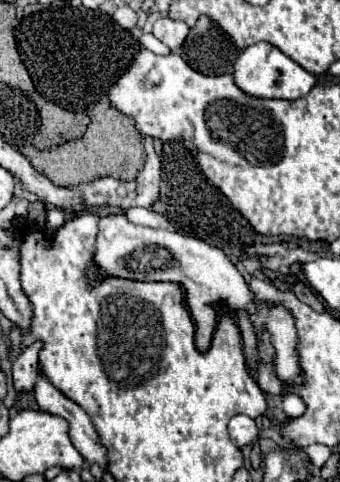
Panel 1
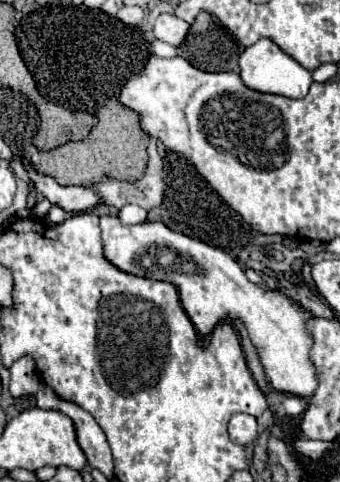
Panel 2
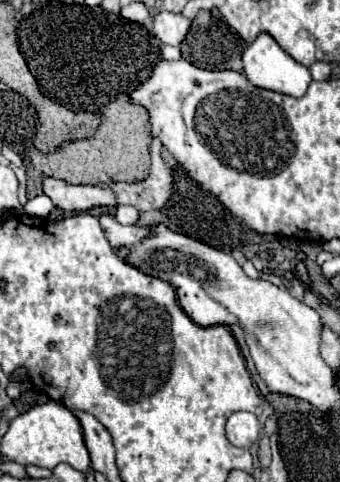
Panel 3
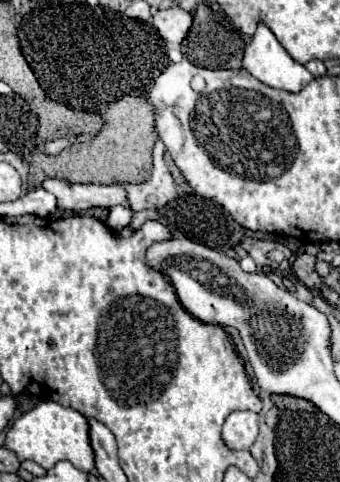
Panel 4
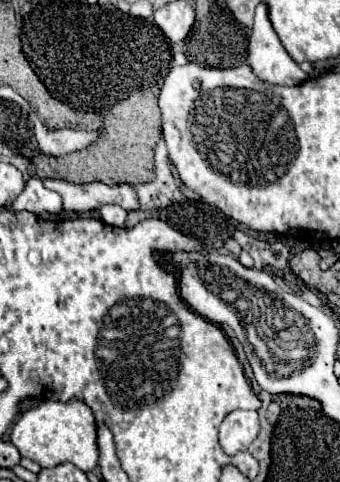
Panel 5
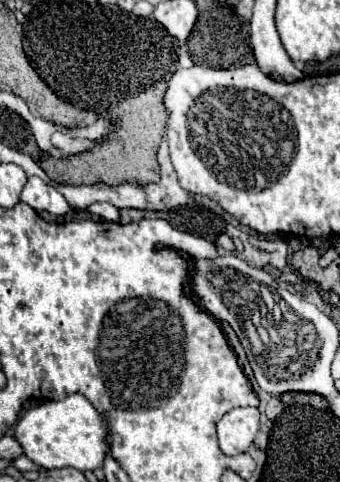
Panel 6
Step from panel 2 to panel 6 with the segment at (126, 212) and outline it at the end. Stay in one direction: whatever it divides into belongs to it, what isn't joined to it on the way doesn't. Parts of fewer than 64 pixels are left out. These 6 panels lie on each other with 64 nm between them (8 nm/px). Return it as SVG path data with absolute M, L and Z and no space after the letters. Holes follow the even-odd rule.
M96 202L92 206L86 208L90 214L96 214L100 218L104 218L106 222L120 222L120 210L108 202Z

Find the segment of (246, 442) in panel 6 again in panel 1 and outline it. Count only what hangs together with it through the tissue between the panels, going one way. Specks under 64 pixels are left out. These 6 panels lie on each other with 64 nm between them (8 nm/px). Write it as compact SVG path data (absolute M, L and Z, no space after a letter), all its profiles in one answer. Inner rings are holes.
M238 414L228 422L228 434L238 448L244 448L246 444L252 444L260 436L260 430L256 428L252 418Z

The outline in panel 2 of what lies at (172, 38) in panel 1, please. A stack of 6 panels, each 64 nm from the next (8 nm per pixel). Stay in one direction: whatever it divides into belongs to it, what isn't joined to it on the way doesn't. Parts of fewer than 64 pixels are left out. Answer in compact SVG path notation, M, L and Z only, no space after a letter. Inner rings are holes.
M160 14L154 24L154 36L162 42L168 42L172 46L180 46L180 42L186 38L190 24L172 16L172 14Z

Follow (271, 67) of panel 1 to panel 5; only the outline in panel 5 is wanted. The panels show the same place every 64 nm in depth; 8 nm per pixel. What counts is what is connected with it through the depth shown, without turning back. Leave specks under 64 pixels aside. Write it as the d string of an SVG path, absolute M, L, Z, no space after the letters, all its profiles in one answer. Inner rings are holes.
M264 4L256 8L254 28L248 42L248 66L260 80L278 86L298 86L310 78L284 50L268 20Z

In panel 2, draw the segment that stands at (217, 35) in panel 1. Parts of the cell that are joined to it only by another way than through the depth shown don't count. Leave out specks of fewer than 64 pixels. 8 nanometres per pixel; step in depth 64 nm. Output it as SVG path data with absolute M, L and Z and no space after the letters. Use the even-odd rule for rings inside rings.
M206 12L190 26L178 54L204 72L238 72L238 42Z

